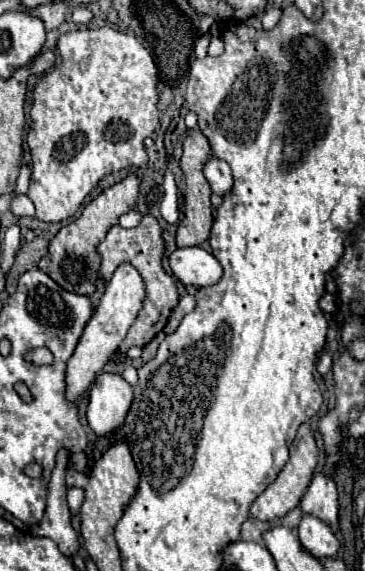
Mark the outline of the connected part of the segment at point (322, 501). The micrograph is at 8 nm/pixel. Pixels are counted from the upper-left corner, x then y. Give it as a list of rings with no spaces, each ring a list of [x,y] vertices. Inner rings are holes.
[[[316,473],[308,491],[300,501],[300,511],[304,515],[314,515],[326,525],[338,521],[338,493],[330,477]]]

